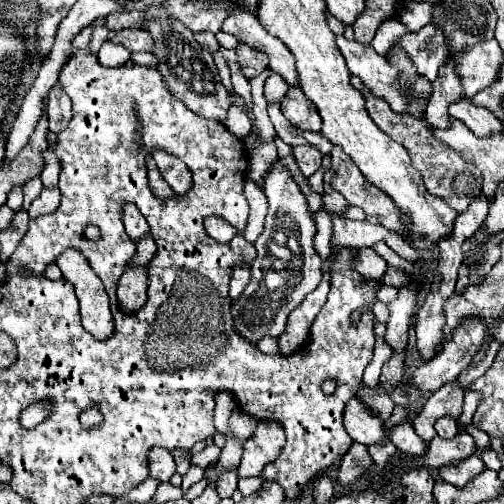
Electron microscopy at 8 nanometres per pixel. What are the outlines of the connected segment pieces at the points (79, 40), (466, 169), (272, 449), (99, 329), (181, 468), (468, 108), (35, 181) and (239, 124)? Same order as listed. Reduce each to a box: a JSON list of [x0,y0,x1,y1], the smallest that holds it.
[[70,27,92,57],[350,75,482,213],[238,421,286,477],[56,249,114,339],[172,449,190,473],[448,97,502,137],[22,176,43,211],[225,105,252,138]]

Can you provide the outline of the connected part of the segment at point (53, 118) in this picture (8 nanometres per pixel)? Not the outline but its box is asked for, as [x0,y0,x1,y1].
[48,83,72,133]

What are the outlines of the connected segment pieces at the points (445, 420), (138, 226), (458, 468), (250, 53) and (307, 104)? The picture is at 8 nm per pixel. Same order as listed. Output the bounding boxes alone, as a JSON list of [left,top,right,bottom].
[[436,415,460,439],[122,203,150,241],[440,455,484,487],[236,43,268,79],[280,87,322,131]]

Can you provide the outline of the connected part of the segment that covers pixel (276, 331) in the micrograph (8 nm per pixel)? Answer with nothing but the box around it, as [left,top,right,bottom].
[230,161,322,343]

